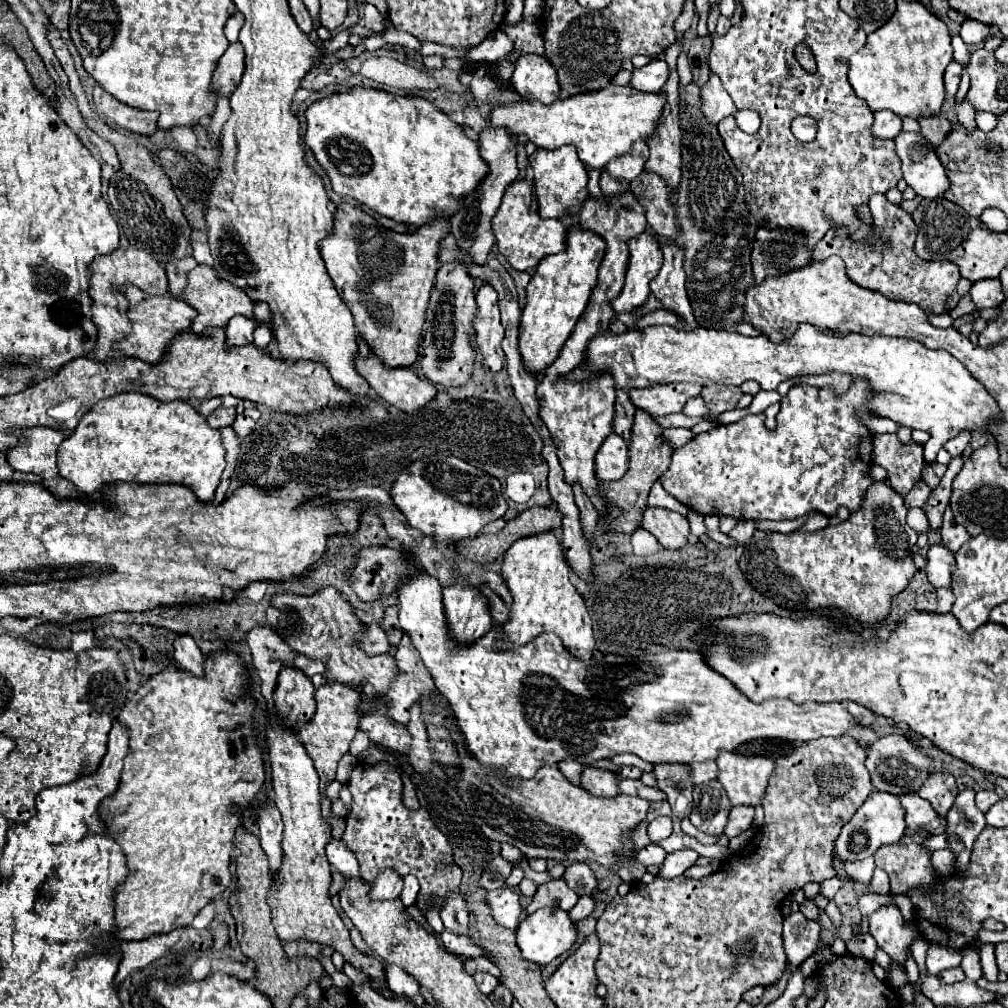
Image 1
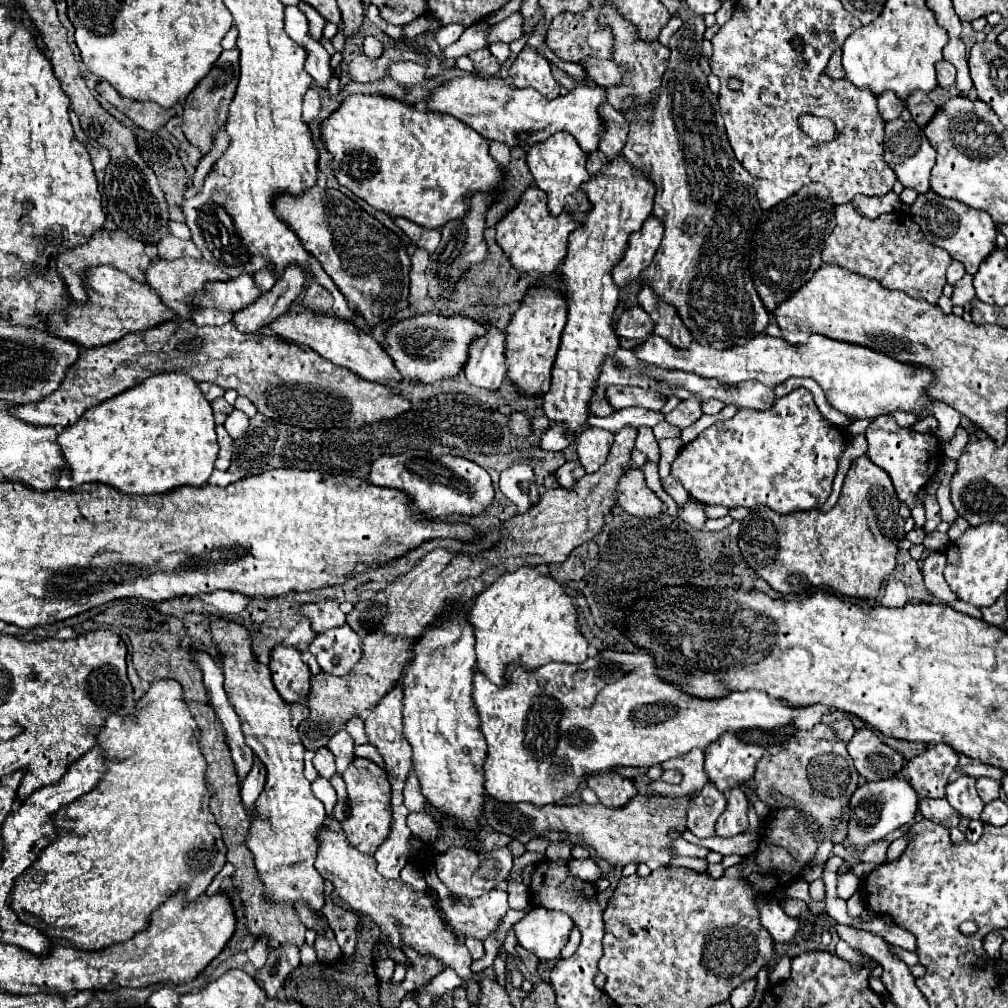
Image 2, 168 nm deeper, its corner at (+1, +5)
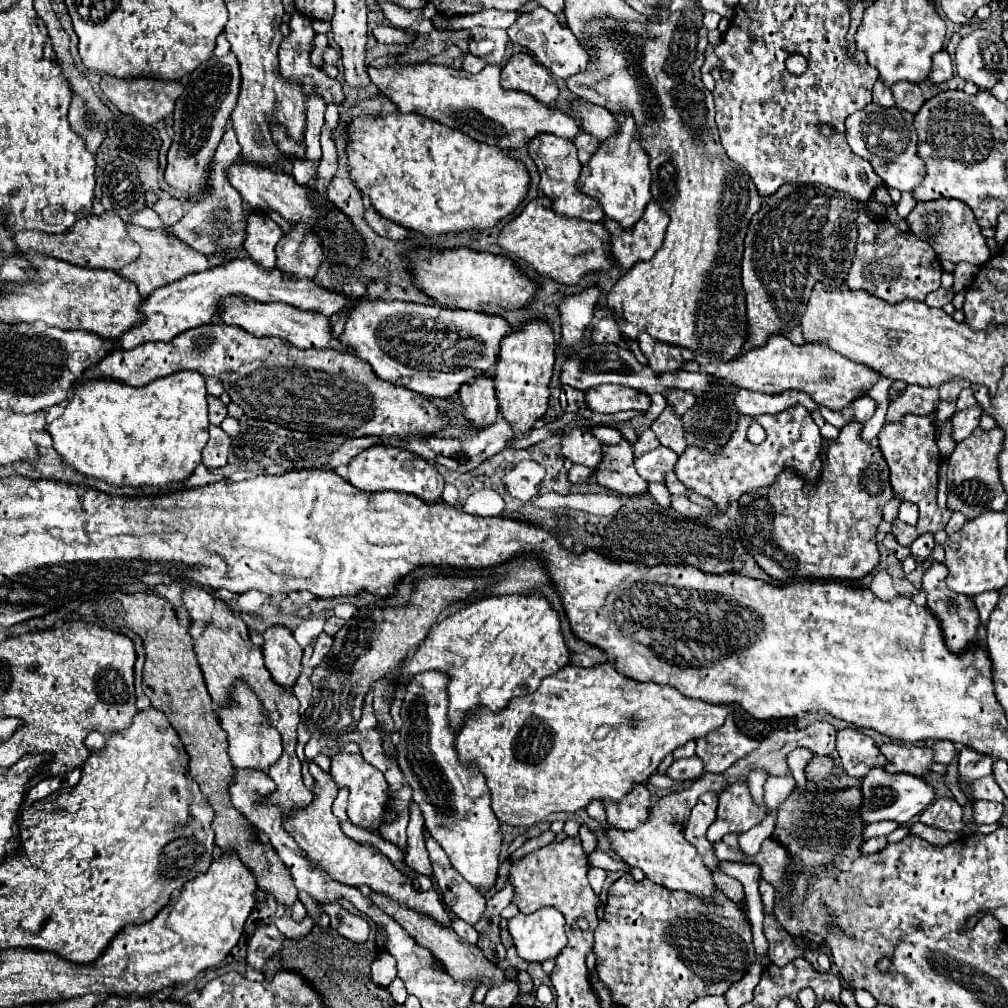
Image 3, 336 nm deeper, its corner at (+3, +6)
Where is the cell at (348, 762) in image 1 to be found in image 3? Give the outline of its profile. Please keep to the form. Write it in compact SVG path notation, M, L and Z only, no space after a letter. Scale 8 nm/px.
M310 761L310 775L314 777L314 799L310 805L302 807L302 809L292 809L290 813L286 813L282 817L282 829L312 857L312 861L316 861L324 871L328 871L336 881L342 881L346 885L358 887L358 885L368 885L372 891L384 893L400 903L406 903L408 907L416 909L416 911L424 911L430 913L440 925L450 927L450 915L444 911L440 897L436 891L420 891L416 893L412 889L412 881L402 875L386 855L382 855L380 851L376 851L372 845L360 845L354 839L350 839L348 835L342 833L338 819L332 813L332 801L338 793L336 783L332 781L330 773L322 771L318 765L314 765Z

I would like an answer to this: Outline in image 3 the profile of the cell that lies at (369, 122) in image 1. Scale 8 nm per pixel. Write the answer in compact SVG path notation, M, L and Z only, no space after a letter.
M390 113L386 117L360 117L352 121L348 133L352 137L348 161L354 185L382 217L426 237L492 229L524 201L530 187L530 175L522 161L420 115Z

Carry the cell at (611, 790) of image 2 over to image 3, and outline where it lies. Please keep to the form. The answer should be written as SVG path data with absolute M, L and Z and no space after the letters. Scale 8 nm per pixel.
M636 785L636 789L632 789L632 793L624 797L624 801L620 801L620 805L604 803L608 813L606 825L612 829L624 829L624 831L632 831L640 827L648 819L648 813L652 807L650 799L652 799L650 791L644 785Z

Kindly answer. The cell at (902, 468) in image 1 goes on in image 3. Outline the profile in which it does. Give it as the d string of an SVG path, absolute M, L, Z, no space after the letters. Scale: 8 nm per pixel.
M934 413L930 415L904 415L898 423L886 423L878 435L880 449L884 453L884 459L890 467L890 483L892 489L898 493L902 501L916 503L920 509L920 517L916 525L906 523L894 523L892 535L902 547L910 547L920 535L924 533L936 533L946 527L952 511L942 511L936 505L936 487L938 487L938 465L940 465L940 451L936 445L936 425L934 425Z

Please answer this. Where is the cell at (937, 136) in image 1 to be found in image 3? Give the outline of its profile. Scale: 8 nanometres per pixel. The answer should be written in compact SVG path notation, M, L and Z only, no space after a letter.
M894 83L892 87L892 95L894 101L900 109L910 111L910 113L918 113L918 109L924 105L924 95L920 91L920 87L916 83Z

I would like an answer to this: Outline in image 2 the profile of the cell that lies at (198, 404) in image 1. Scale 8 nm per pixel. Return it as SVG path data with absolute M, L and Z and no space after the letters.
M202 382L202 384L198 384L198 386L200 386L200 390L202 390L202 394L204 394L204 398L206 398L208 402L216 400L218 396L224 396L224 390L222 390L220 386L210 384L210 382Z

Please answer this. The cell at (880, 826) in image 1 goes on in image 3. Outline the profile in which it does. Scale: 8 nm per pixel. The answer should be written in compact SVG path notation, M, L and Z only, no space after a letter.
M882 767L872 769L862 779L862 793L864 793L864 821L898 821L900 825L908 823L914 815L922 813L934 801L934 787L916 775L910 773L886 773Z

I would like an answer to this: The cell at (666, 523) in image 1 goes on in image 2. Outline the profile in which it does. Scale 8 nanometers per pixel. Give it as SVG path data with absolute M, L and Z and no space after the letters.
M640 468L628 470L618 484L618 504L640 520L658 520L664 512L664 502L646 486Z

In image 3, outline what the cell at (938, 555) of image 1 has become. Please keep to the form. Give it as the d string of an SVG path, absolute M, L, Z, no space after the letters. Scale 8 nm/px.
M934 563L926 573L924 573L924 581L922 581L922 589L926 591L926 607L930 609L930 613L940 621L940 629L944 635L944 643L948 645L950 653L964 653L968 649L972 649L974 645L980 643L980 635L978 635L978 627L980 627L980 617L976 613L976 607L972 605L972 597L968 595L960 595L960 593L952 593L946 585L946 577L948 577L948 569L942 563Z

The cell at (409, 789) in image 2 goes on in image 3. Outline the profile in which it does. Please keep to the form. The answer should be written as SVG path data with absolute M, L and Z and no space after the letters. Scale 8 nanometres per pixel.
M416 803L410 805L410 821L408 821L408 853L406 865L420 875L432 877L432 865L428 859L428 851L424 849L424 821Z

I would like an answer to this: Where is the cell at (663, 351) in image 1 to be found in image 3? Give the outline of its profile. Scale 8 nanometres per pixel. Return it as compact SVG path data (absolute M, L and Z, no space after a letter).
M772 335L764 347L756 347L732 361L716 361L704 355L696 355L694 359L700 363L700 369L704 373L732 381L734 385L744 387L748 391L778 395L796 389L810 395L816 405L828 407L832 411L848 407L856 397L866 395L870 387L878 381L878 373L874 369L868 369L866 365L852 363L850 359L832 353L832 349L820 343L808 343L802 347L794 345L784 335Z

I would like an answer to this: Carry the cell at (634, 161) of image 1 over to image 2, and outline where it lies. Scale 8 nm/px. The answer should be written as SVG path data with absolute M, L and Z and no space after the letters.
M610 104L602 106L602 118L606 118L606 134L602 136L600 150L606 154L608 160L614 160L616 156L622 154L622 148L628 140L630 122Z

